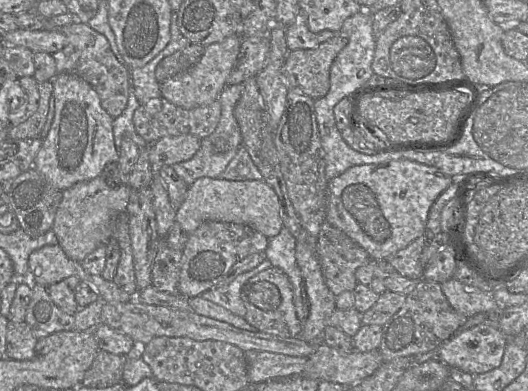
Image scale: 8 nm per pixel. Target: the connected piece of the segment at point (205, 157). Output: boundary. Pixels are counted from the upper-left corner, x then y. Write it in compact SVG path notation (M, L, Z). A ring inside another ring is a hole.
M208 137L203 138L200 149L188 161L176 163L172 168L188 185L202 177L219 178L238 150L231 149L224 153L217 152Z

